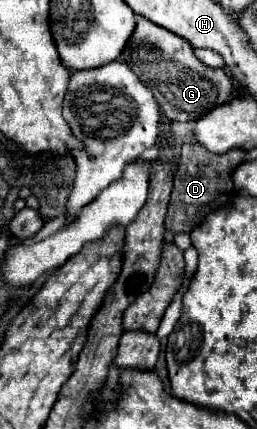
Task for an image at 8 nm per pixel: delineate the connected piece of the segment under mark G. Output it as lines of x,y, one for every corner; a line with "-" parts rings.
136,16
136,28
122,50
122,60
154,94
170,124
180,126
180,130
174,130
176,148
186,142
196,142
192,132
196,120
206,116
206,112
212,112
216,106
226,104
232,92
232,78
228,78
224,70
206,68
206,64
194,56
194,48
188,40
160,28
144,16

